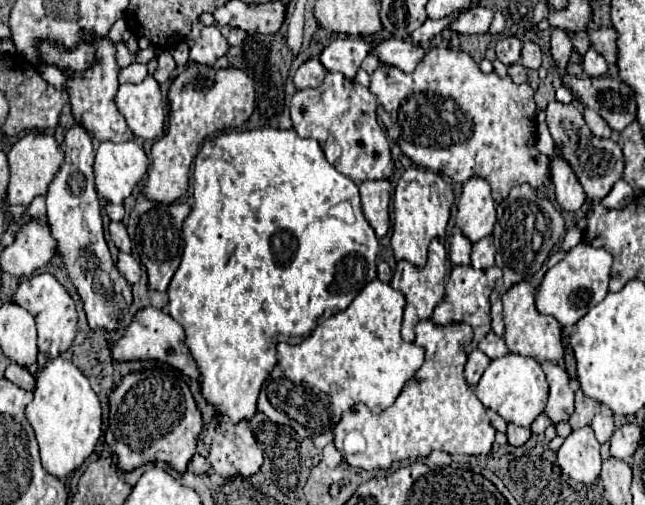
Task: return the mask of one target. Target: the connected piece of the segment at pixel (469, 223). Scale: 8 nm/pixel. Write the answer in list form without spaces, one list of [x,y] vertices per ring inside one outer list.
[[[473,177],[463,183],[463,193],[457,201],[457,227],[471,241],[479,241],[493,233],[495,205],[491,187],[485,179]]]

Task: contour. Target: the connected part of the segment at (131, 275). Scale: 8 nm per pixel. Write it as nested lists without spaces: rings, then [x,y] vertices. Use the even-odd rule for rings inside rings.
[[[119,253],[119,257],[117,257],[117,269],[119,269],[119,273],[121,273],[131,285],[137,283],[139,277],[141,277],[141,265],[139,265],[129,253]]]

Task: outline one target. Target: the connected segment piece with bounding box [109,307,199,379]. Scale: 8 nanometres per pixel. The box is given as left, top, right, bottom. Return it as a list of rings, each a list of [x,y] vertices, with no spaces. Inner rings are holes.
[[[143,307],[141,311],[137,311],[133,323],[125,329],[125,335],[119,337],[111,347],[111,359],[125,363],[125,361],[143,361],[143,359],[153,359],[153,361],[161,361],[167,365],[173,365],[175,369],[179,369],[183,375],[191,377],[191,379],[199,379],[199,371],[197,365],[185,345],[185,333],[183,327],[171,319],[169,313],[155,309],[155,307]]]

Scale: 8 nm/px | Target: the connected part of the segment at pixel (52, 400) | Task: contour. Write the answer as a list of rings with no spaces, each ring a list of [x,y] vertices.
[[[63,357],[47,361],[39,371],[35,399],[27,405],[25,415],[35,431],[43,467],[57,479],[65,479],[69,473],[79,469],[101,437],[99,397],[93,393],[89,379]]]

